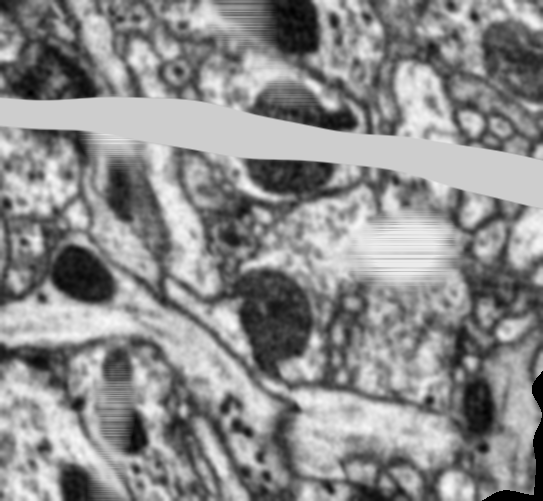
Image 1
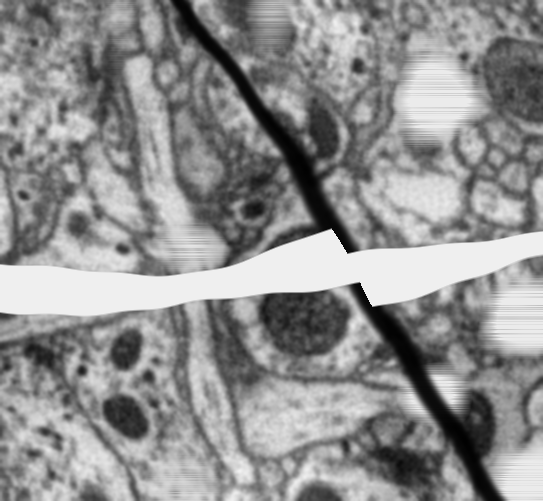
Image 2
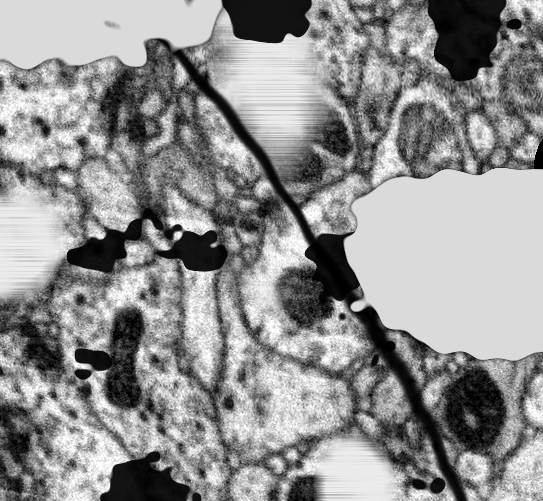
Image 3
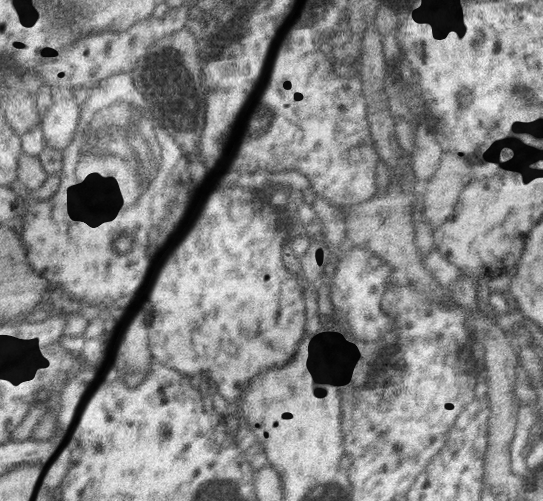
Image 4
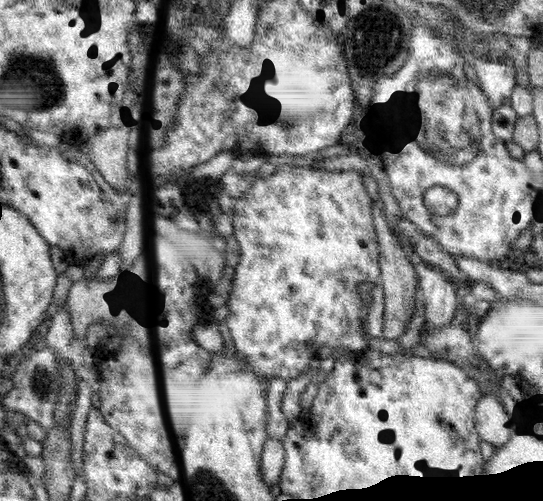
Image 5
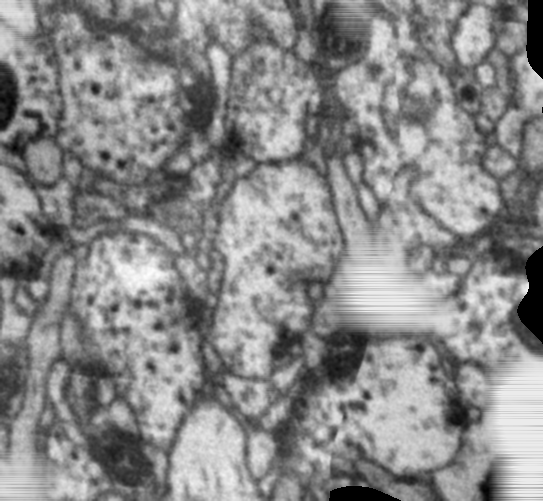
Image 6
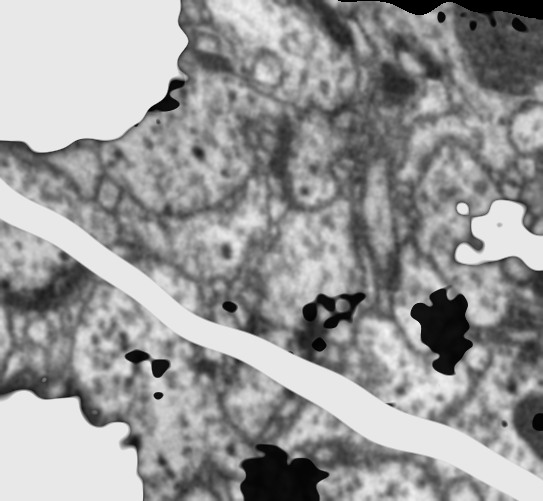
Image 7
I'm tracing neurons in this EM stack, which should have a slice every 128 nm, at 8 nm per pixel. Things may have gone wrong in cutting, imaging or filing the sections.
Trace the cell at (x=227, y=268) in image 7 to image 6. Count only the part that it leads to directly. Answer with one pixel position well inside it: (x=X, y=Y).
(x=179, y=202)

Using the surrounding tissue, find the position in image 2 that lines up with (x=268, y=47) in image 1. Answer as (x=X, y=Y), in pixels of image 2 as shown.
(x=254, y=69)

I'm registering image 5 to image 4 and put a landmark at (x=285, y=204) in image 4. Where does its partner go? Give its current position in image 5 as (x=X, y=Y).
(x=228, y=191)

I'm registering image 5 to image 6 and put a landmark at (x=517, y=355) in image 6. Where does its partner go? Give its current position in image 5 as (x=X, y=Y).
(x=539, y=386)

